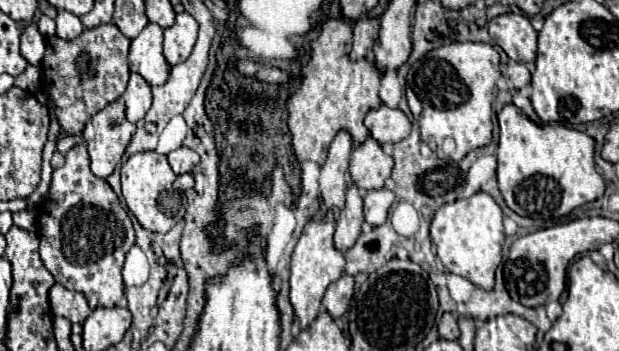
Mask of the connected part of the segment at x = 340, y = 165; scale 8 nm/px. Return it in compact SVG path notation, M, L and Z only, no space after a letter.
M340 130L330 144L328 158L320 168L320 196L322 196L322 212L338 210L344 206L346 194L346 174L348 162L352 154L354 142L348 130Z

